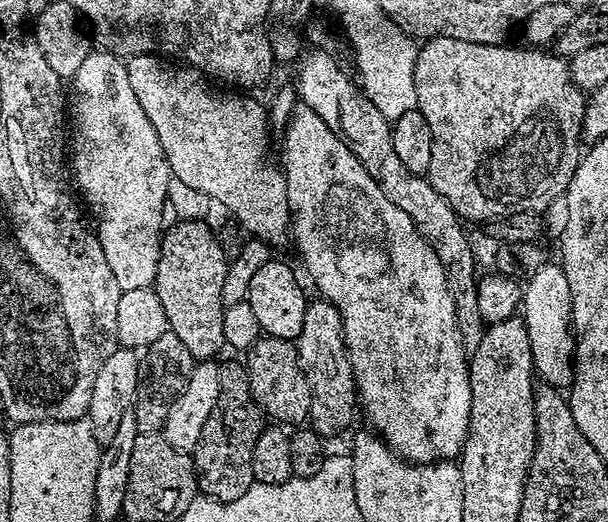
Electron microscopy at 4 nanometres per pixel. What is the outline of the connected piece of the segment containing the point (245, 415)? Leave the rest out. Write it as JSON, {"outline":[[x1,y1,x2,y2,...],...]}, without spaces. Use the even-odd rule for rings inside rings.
{"outline":[[235,360,229,361,228,364,220,363,219,377,221,390,217,406,213,406,213,414,205,426,201,442,195,447,193,459,201,477,202,495,228,504,231,500,244,496,251,485,256,483,251,465,253,448,257,438,263,433,265,420,251,393,246,367,240,361,239,364]]}

